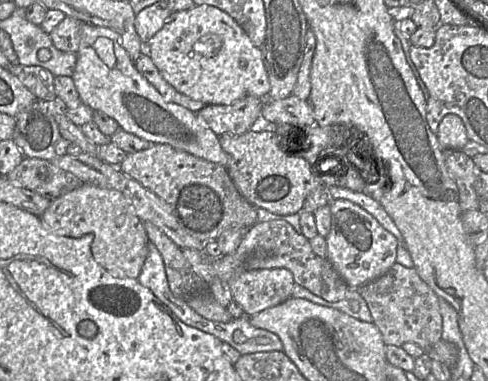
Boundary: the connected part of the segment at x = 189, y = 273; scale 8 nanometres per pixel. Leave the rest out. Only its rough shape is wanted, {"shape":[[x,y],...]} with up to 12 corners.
{"shape":[[150,222],[171,292],[188,299],[210,291],[182,249]]}

